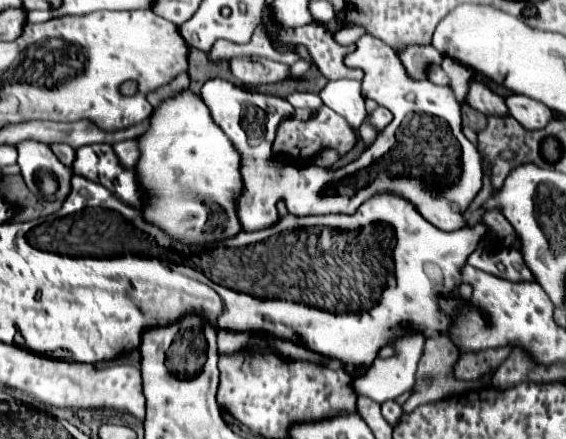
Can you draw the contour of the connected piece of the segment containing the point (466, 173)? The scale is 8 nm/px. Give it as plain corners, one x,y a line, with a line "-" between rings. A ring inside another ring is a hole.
362,36
356,46
358,48
346,56
346,64
364,70
364,96
370,96
380,106
388,108
394,120
356,162
350,162
340,170
320,168
314,174
314,168
306,164
280,166
272,162
272,134
276,132
278,122
294,116
294,108
284,98
252,94
222,78
210,78
202,86
200,94
210,108
212,120
242,154
244,190
238,200
238,216
246,232
270,228
270,224
274,224
274,212
278,212
278,200
284,200
288,212
294,216
320,216
334,212
354,214
362,202
384,190
410,200
416,210
440,230
452,232
464,226
462,212
480,192
484,174
476,146
462,134
460,104
456,100
446,104
444,94
450,94
452,90
434,84
420,84
428,80
414,80
408,76
398,54
374,36
-
442,176
446,176
444,182
440,182

